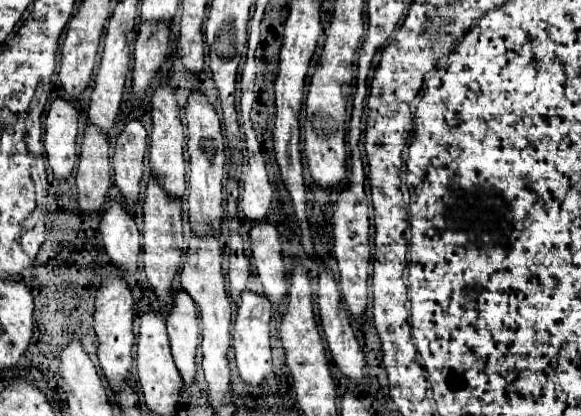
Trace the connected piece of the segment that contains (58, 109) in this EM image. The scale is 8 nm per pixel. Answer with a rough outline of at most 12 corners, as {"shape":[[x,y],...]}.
{"shape":[[55,96],[45,152],[59,182],[77,164],[77,110]]}

